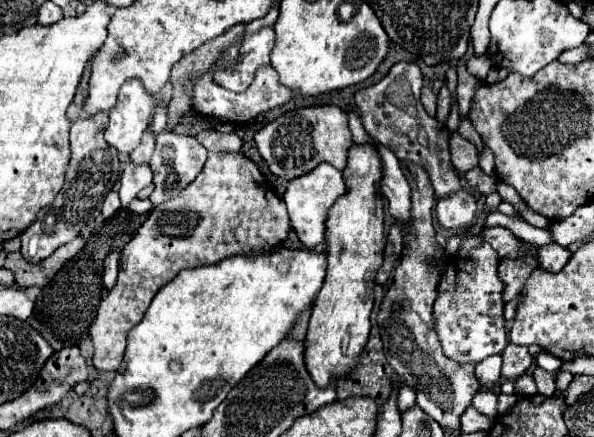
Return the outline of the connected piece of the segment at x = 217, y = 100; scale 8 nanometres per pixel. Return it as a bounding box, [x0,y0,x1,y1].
[192,65,292,125]

